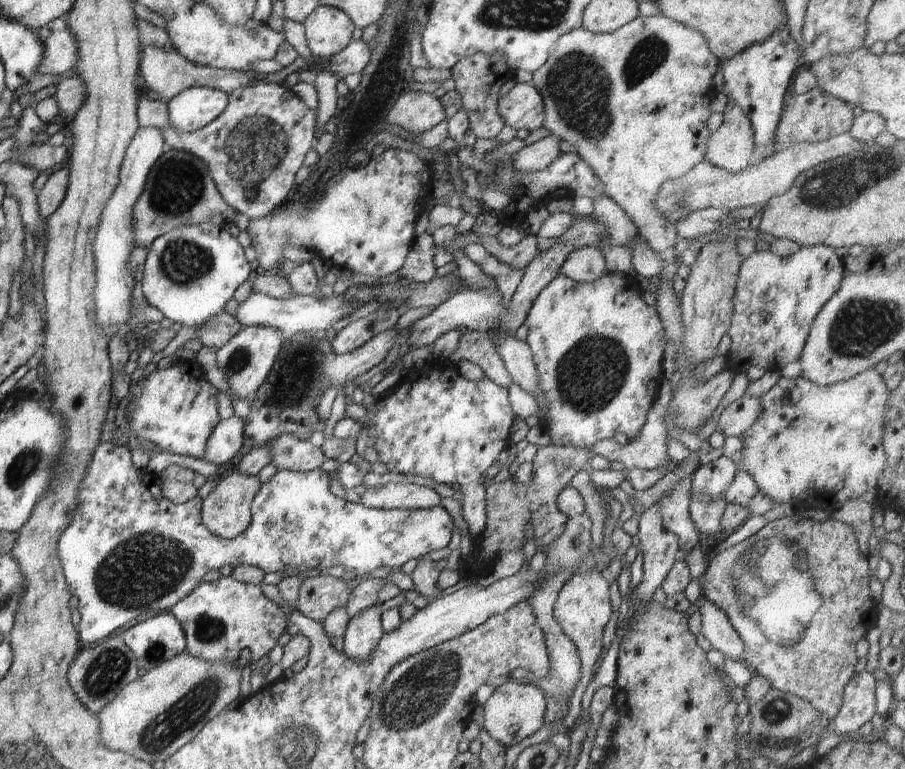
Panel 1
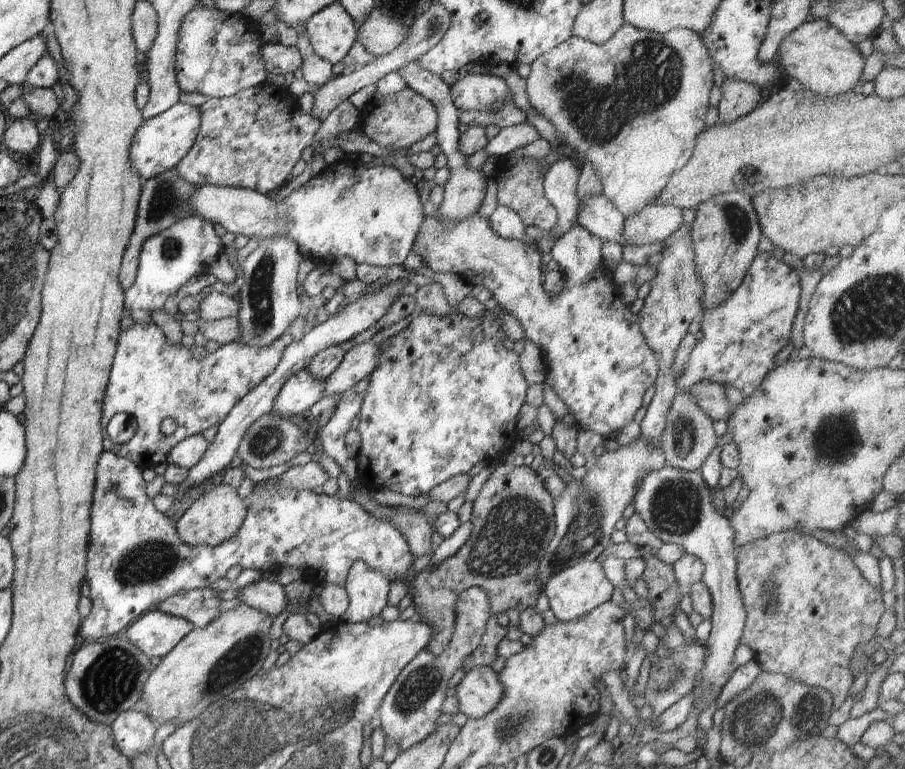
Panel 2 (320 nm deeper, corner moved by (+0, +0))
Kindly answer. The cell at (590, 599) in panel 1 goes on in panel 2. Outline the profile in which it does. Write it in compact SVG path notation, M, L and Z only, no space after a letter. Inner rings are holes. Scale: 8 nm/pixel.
M586 561L576 564L572 568L566 568L558 574L554 574L550 580L546 580L543 584L543 592L550 601L550 609L555 615L555 618L561 622L570 622L578 620L580 616L590 614L594 608L610 602L614 587L604 574L604 570L598 561Z

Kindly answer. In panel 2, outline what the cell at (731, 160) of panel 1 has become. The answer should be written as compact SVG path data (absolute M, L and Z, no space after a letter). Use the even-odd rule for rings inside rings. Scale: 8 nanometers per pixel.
M726 78L721 87L722 99L717 107L718 122L728 124L753 112L760 105L760 100L762 101L761 92L762 89L754 84Z

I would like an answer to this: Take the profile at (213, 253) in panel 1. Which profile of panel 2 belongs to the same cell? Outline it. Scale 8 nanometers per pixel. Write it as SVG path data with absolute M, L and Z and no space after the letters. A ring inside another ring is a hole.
M197 215L176 222L156 236L150 236L140 252L134 285L124 293L125 308L130 311L144 309L151 313L164 309L170 295L175 295L191 278L202 275L204 256L200 256L200 252L212 252L212 248L223 249L221 239L214 225Z

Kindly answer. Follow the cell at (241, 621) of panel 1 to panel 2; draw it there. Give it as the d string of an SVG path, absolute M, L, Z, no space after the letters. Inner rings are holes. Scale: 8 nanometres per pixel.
M211 587L180 592L162 600L162 604L157 605L157 610L166 612L171 616L184 618L194 628L202 630L212 620L222 616L220 610L222 600L219 599L219 593L218 590Z

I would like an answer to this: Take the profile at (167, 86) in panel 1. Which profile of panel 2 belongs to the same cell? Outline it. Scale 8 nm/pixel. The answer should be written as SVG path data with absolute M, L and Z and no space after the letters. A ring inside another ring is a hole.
M149 1L136 2L132 12L132 34L138 51L145 54L157 36L158 14Z

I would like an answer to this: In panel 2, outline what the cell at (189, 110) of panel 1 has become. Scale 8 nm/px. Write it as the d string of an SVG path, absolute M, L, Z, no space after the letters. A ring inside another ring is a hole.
M182 102L172 106L160 116L143 122L142 126L138 128L138 132L134 134L132 148L130 148L132 170L144 180L149 180L166 170L175 168L194 146L200 131L200 124L200 108L182 104Z

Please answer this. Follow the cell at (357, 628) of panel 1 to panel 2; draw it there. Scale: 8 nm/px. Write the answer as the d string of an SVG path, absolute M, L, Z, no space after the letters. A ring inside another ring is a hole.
M362 560L354 562L343 586L349 599L348 611L340 618L346 624L368 623L386 608L390 581Z

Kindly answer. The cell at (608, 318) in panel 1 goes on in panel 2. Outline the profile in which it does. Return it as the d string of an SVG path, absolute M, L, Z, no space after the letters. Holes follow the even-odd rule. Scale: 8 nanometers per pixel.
M437 212L434 216L426 217L420 226L420 230L418 230L418 236L416 236L413 249L416 250L416 254L420 256L420 259L424 260L423 265L430 268L432 271L436 273L458 274L464 280L470 282L472 286L484 286L492 294L493 302L502 306L508 314L512 314L512 316L518 320L518 323L522 326L522 330L524 330L524 339L536 344L536 346L540 348L543 357L545 358L545 363L547 364L547 374L549 375L550 386L556 391L560 400L564 401L564 404L568 408L569 415L574 416L575 424L580 429L591 430L606 439L609 434L612 434L612 432L619 433L630 423L630 421L634 420L636 412L642 407L643 397L646 394L646 391L656 383L659 369L658 358L656 358L656 354L650 350L646 338L642 336L642 332L640 331L638 314L632 312L630 308L631 306L623 302L623 298L621 298L616 290L615 283L613 282L613 272L609 269L607 263L604 262L601 256L603 243L604 241L598 238L598 236L590 234L588 230L581 228L579 225L574 226L570 231L567 231L558 238L552 248L550 256L551 259L556 260L558 263L560 268L559 271L562 273L564 279L564 285L559 294L553 297L543 288L541 274L542 254L530 245L525 245L522 241L506 239L502 238L502 236L498 236L490 227L489 220L480 216L479 213L470 216L470 218L466 218L466 220L462 220L462 222L456 222L456 224L450 222L450 220L444 220L444 218Z

